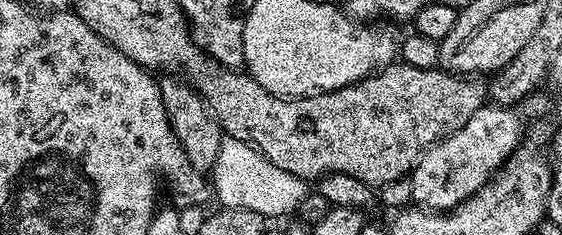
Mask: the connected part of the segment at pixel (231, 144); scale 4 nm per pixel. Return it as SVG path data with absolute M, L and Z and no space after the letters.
M228 135L223 136L220 153L209 176L213 181L214 195L222 207L248 208L268 218L294 213L309 193L308 181L302 176L294 176L289 170L281 170L281 166L273 166L273 162L258 152L254 144L246 144Z

